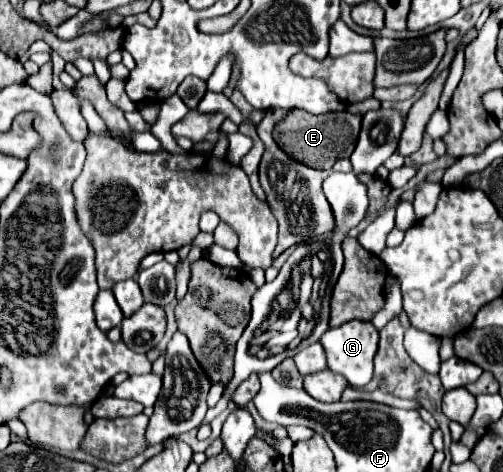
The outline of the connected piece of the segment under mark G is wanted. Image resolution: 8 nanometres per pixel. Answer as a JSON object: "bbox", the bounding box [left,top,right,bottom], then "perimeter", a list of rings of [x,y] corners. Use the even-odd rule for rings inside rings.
{"bbox":[320,320,378,388],"perimeter":[[[350,320],[338,328],[330,328],[320,338],[320,344],[324,346],[330,372],[344,376],[352,388],[362,388],[364,384],[370,382],[372,368],[374,368],[372,360],[374,360],[374,354],[378,348],[378,330],[372,326],[372,322]]]}

